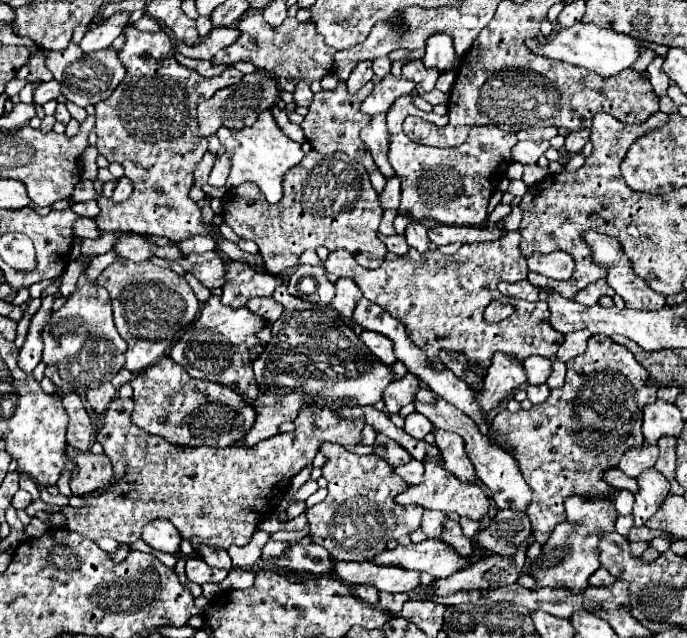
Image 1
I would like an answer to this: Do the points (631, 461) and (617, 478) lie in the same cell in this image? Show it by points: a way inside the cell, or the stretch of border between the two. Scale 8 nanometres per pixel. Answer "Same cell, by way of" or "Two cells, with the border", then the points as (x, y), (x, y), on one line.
Two cells, with the border (617, 467), (620, 470), (622, 470), (622, 472), (624, 472), (626, 476), (636, 479)

